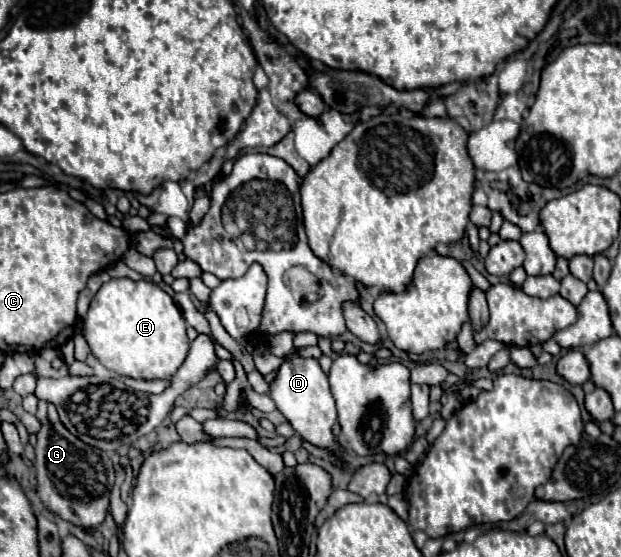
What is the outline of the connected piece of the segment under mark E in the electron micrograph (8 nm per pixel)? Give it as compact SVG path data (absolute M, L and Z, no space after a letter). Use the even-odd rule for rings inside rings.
M112 278L102 284L86 312L84 338L108 370L142 380L170 378L182 366L190 346L186 320L172 296L150 280L130 278Z

